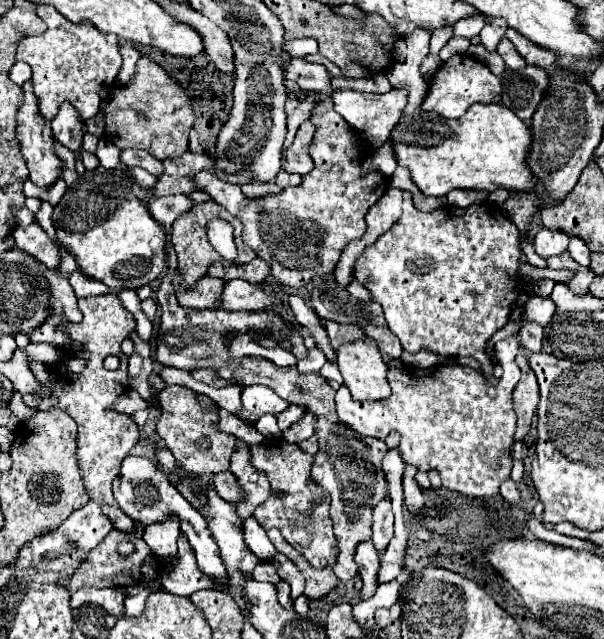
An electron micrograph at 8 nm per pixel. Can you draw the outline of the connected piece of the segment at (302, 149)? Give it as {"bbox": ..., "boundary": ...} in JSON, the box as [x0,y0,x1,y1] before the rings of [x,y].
{"bbox":[282,120,316,174],"boundary":[[[310,120],[302,122],[298,132],[296,132],[296,138],[294,138],[294,144],[288,148],[284,160],[282,160],[282,170],[286,172],[296,172],[296,174],[308,174],[312,168],[314,168],[314,162],[312,162],[312,156],[308,152],[308,146],[312,142],[312,136],[314,136],[316,128]]]}

